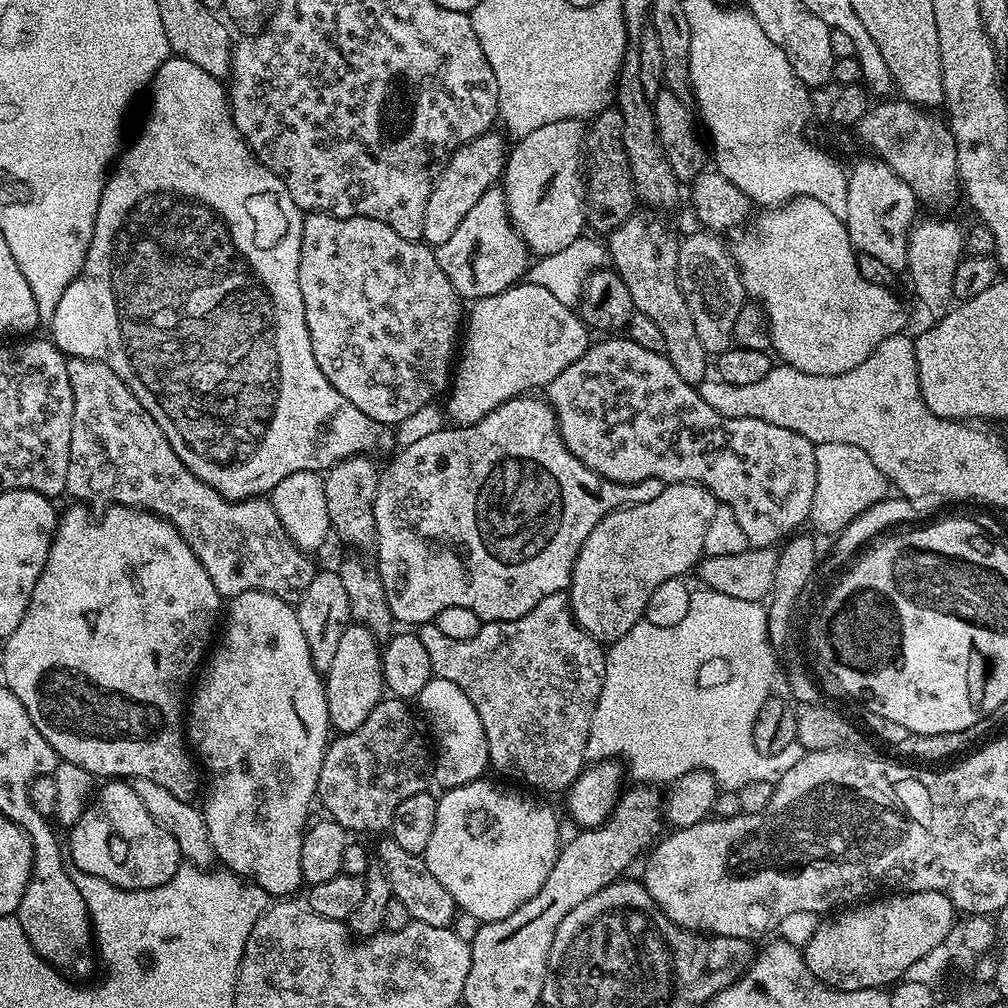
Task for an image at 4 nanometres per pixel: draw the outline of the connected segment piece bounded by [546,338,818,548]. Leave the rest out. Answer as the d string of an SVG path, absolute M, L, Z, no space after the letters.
M604 338L601 339L604 340L601 344L593 343L586 350L586 354L578 358L578 362L570 362L570 366L566 366L566 370L562 370L562 374L558 374L558 378L554 378L554 382L550 382L546 389L548 404L556 412L556 427L559 428L570 454L574 454L578 462L590 466L590 470L594 470L599 476L605 476L623 484L642 482L646 478L656 476L668 484L691 482L700 484L703 488L709 488L719 503L730 506L730 510L734 510L738 523L742 525L742 530L746 533L746 542L750 548L771 548L779 545L788 540L797 530L803 529L800 528L803 524L809 523L811 506L814 502L815 482L818 478L818 468L815 466L817 445L802 438L802 434L794 434L794 430L782 430L782 426L770 426L770 422L762 422L758 418L726 418L718 414L718 410L710 410L710 406L702 402L697 389L693 385L682 382L682 378L678 378L678 370L670 366L668 357L663 352L642 350L642 346L638 346L627 338L616 339L620 338Z

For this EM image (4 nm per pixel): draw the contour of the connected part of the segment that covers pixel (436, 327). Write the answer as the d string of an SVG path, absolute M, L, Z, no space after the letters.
M309 212L305 215L302 226L302 254L298 258L298 286L302 290L302 306L306 310L306 330L310 330L310 346L314 350L314 362L318 362L318 370L326 374L330 386L346 398L346 402L354 402L366 418L378 422L382 426L395 426L402 423L414 410L422 410L424 404L433 403L440 391L443 393L450 384L450 373L454 368L454 357L458 352L458 337L462 332L462 298L450 286L450 278L442 274L442 266L438 266L435 251L420 240L407 240L402 234L390 230L382 222L365 216L338 218L331 212Z

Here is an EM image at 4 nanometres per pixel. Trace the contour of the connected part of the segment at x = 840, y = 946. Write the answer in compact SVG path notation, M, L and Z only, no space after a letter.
M941 892L884 894L879 898L857 903L855 906L845 907L831 918L821 919L816 925L816 933L803 949L803 954L812 973L822 983L837 988L839 992L853 992L867 988L887 989L895 985L918 958L922 958L933 950L934 946L938 946L952 931L957 920L958 913L953 908L950 898L946 898L946 894Z

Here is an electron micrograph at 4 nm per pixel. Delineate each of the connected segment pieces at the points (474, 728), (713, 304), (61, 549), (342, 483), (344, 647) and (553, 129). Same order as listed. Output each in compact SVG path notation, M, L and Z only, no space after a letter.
M434 678L426 682L426 686L422 686L418 703L421 708L419 711L421 713L424 711L428 715L428 724L432 727L431 735L434 737L436 747L432 769L435 787L447 790L481 779L487 773L484 771L489 771L490 765L486 730L482 730L482 718L478 718L474 702L470 702L466 694L462 694L462 690L454 686L454 682Z
M699 231L680 240L676 277L686 298L686 306L690 306L690 318L694 318L698 339L710 354L719 354L733 347L734 324L738 322L738 314L742 314L746 303L744 279L740 277L740 269L730 255L729 245L727 248L720 241L723 239L711 231Z
M121 504L105 507L103 509L104 517L101 520L91 520L88 517L89 509L87 507L72 507L76 508L68 508L65 512L63 509L62 515L59 517L56 533L52 535L52 545L48 551L46 566L34 586L34 594L26 606L26 614L22 618L22 622L18 622L18 630L14 630L14 634L10 634L8 639L3 641L3 683L16 695L18 702L22 702L22 706L26 706L26 714L30 714L34 726L38 726L42 738L46 738L46 742L50 742L50 746L61 761L74 766L82 766L82 770L91 772L96 778L127 778L129 781L156 782L158 786L164 786L166 790L170 790L170 794L176 795L177 798L195 801L197 799L197 765L194 763L189 745L186 743L186 697L189 695L190 685L213 643L212 627L215 626L216 619L218 619L217 624L221 619L222 598L218 594L218 590L214 590L214 582L210 582L210 574L206 574L206 570L202 570L202 562L198 562L194 550L190 550L190 546L186 546L182 534L178 534L178 530L169 520L155 516L153 512L145 512L143 508L127 508Z
M351 456L338 461L323 473L324 514L336 536L352 548L371 549L376 543L374 494L378 490L380 472L364 456Z
M352 622L346 630L342 630L338 651L334 653L334 662L324 676L328 722L337 733L358 730L358 726L362 726L362 722L370 718L370 710L374 710L374 706L378 706L385 695L381 651L381 645L374 634L366 630L366 626Z
M559 120L519 137L504 161L502 187L508 217L529 253L537 257L558 254L586 232L586 128L580 120Z

